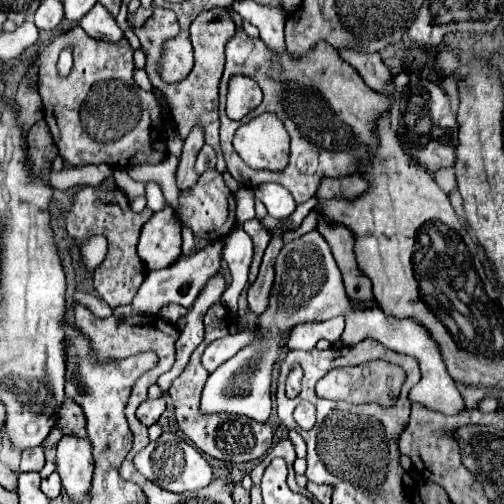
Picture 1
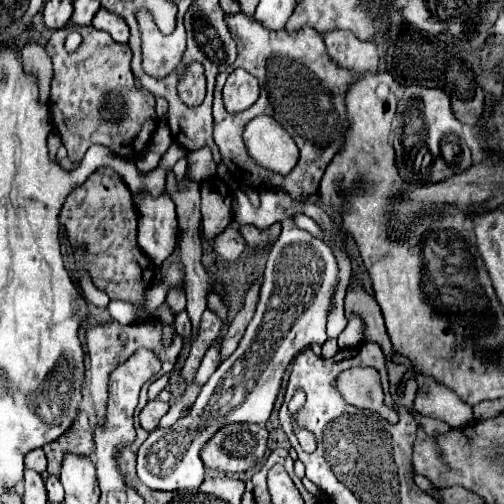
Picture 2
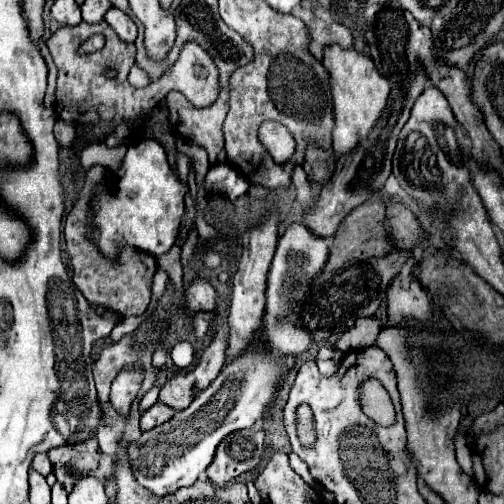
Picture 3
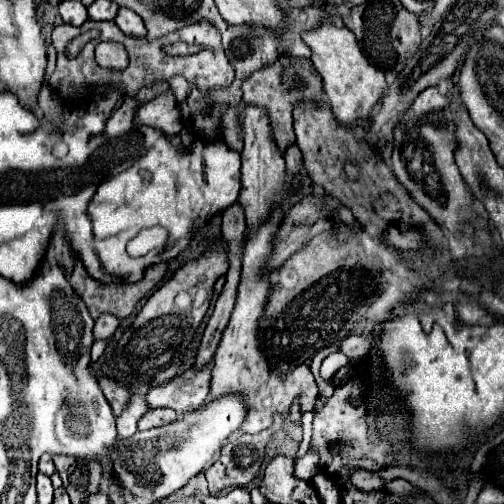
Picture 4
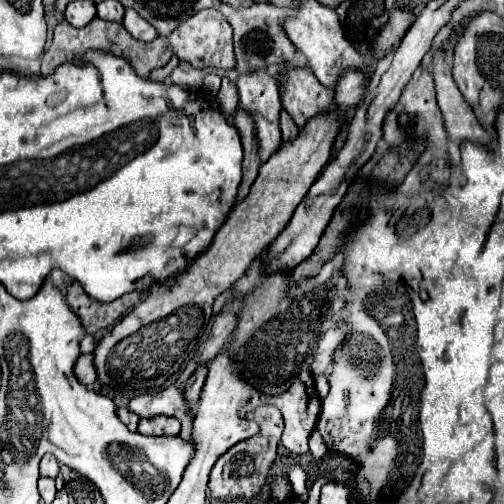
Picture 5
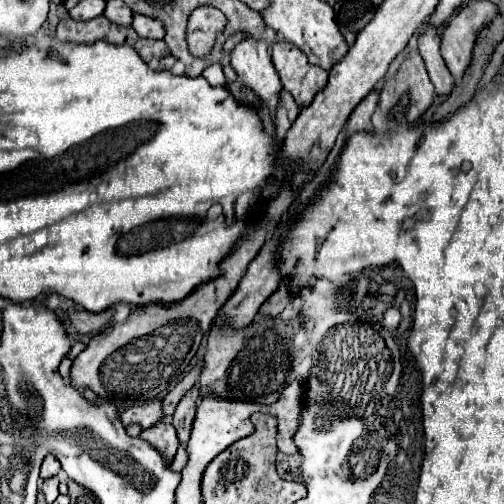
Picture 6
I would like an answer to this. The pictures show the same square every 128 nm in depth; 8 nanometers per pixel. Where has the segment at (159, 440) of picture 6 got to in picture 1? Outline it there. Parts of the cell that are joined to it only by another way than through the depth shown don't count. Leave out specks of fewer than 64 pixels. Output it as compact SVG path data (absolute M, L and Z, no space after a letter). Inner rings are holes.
M156 398L156 400L144 400L138 410L136 410L136 418L144 424L144 426L152 426L158 422L158 418L164 412L164 398Z

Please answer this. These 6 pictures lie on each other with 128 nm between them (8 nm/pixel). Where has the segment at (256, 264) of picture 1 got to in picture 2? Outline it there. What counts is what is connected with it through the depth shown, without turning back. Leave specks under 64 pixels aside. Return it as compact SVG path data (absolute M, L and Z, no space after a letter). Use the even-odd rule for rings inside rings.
M246 224L246 226L240 228L240 234L244 236L244 240L248 242L250 248L254 248L254 250L264 250L264 248L268 248L270 244L276 242L276 238L280 236L280 230L282 230L280 224L272 224L272 226L266 228L266 230L260 230L260 228L256 228L256 226Z

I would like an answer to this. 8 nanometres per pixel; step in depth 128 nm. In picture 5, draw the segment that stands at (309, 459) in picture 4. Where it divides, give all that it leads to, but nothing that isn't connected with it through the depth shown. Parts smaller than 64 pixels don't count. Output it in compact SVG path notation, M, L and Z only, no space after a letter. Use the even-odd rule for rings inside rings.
M314 430L314 432L312 432L312 436L310 436L310 454L314 456L310 466L318 466L318 462L322 460L322 456L326 456L326 454L328 454L328 446L324 444L322 436L318 434L318 430ZM296 464L290 468L288 472L288 478L292 482L294 496L298 500L305 503L308 499L308 488L306 486L306 476L308 476L308 466L302 466L302 464Z

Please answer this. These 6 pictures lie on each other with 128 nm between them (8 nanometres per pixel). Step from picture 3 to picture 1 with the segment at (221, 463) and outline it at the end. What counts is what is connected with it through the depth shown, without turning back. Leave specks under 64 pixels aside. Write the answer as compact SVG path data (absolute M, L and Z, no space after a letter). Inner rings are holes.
M216 306L212 310L208 310L208 314L204 318L204 326L206 326L206 336L204 336L202 344L194 350L186 370L172 382L172 386L168 390L168 394L174 402L178 428L184 432L186 438L192 440L192 444L200 452L204 452L212 458L226 460L226 462L248 462L248 460L262 458L266 454L266 450L272 446L272 436L274 436L272 428L268 424L256 422L248 416L234 416L234 414L224 414L224 412L220 412L220 414L202 414L200 412L200 394L202 394L202 388L204 388L206 378L208 378L208 372L200 364L202 352L210 342L230 334L228 318L220 318L220 314L216 312Z

